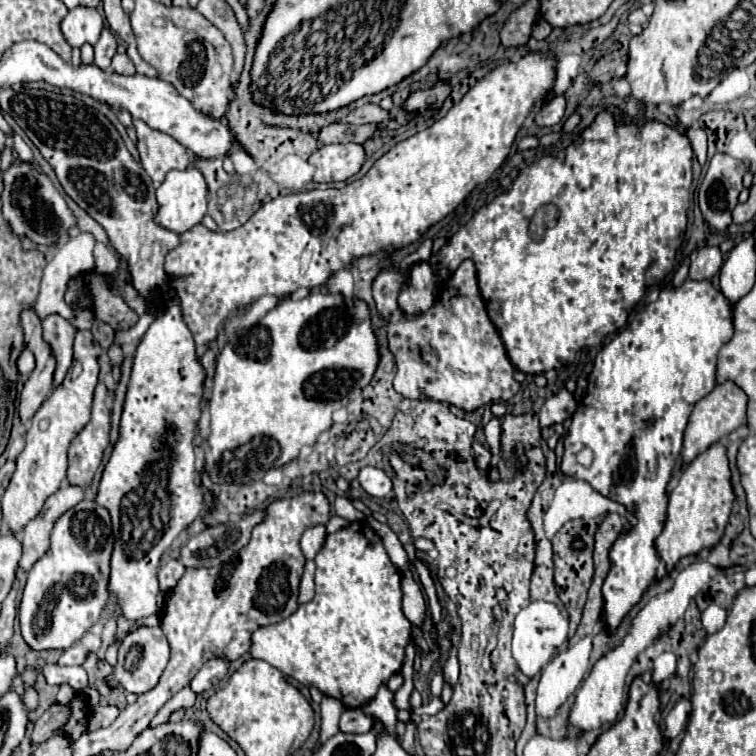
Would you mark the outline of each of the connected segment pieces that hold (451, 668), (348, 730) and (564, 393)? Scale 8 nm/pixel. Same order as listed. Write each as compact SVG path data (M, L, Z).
M453 658L447 662L447 666L443 666L443 676L445 676L445 682L453 688L457 684L457 676L459 676L459 666L453 662Z
M345 710L339 720L339 730L345 734L363 734L373 728L373 720L363 710Z
M559 390L557 394L545 398L545 404L539 412L539 422L541 426L553 426L557 422L563 422L565 418L573 416L577 408L577 402L569 390Z

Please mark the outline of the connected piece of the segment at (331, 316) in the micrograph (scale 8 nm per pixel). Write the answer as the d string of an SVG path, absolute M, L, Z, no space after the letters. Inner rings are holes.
M311 292L303 300L281 298L259 324L243 330L219 352L209 400L211 434L205 450L205 468L211 480L217 474L217 484L253 482L261 480L267 470L295 460L303 446L313 446L319 434L331 428L331 414L349 402L351 388L369 386L379 360L379 340L371 328L371 314L365 300L355 298L353 304L353 300L345 300L333 292Z

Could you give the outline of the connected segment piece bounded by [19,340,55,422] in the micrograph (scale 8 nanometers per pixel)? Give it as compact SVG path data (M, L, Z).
M25 340L25 344L37 358L37 366L35 366L31 378L25 382L25 388L21 392L21 406L19 406L21 420L29 422L29 418L37 412L37 408L53 392L55 354L51 352L51 348L45 340Z

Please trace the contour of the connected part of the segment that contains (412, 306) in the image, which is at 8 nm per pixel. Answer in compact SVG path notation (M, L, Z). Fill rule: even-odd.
M429 262L413 264L409 270L409 284L399 294L399 308L405 314L419 314L435 302L435 278L437 272Z

